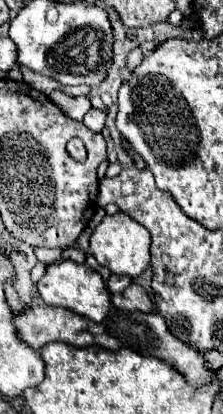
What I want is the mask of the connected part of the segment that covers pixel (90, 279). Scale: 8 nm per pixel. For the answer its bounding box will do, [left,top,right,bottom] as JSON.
[37,259,111,323]

